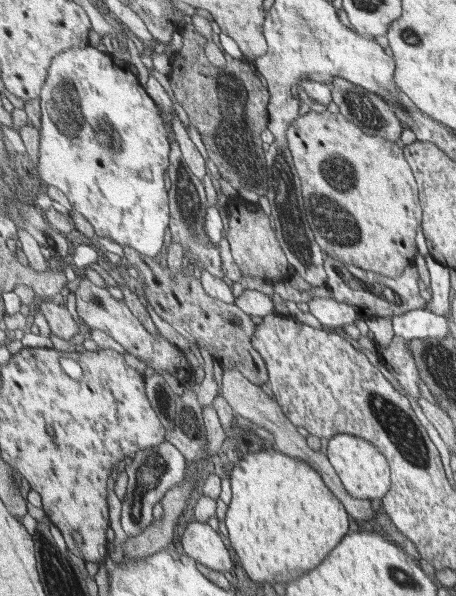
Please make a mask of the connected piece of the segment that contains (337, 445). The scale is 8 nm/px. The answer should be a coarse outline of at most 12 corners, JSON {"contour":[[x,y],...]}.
{"contour":[[341,433],[328,455],[354,497],[390,492],[390,462],[375,443]]}

